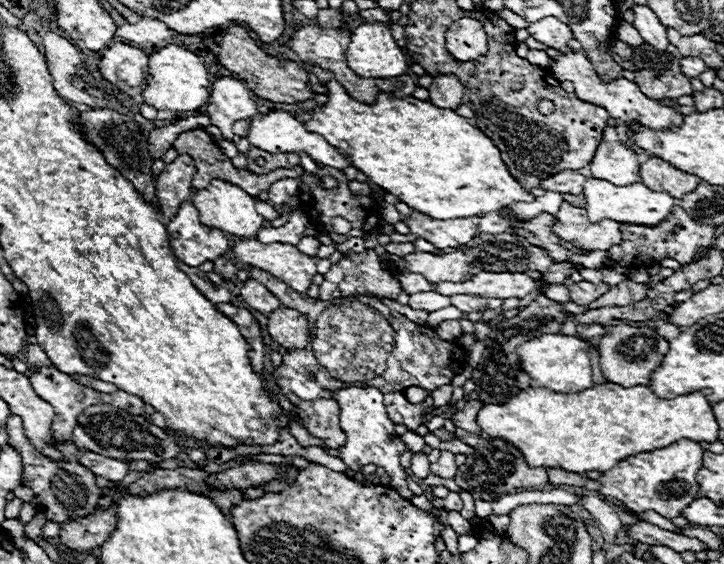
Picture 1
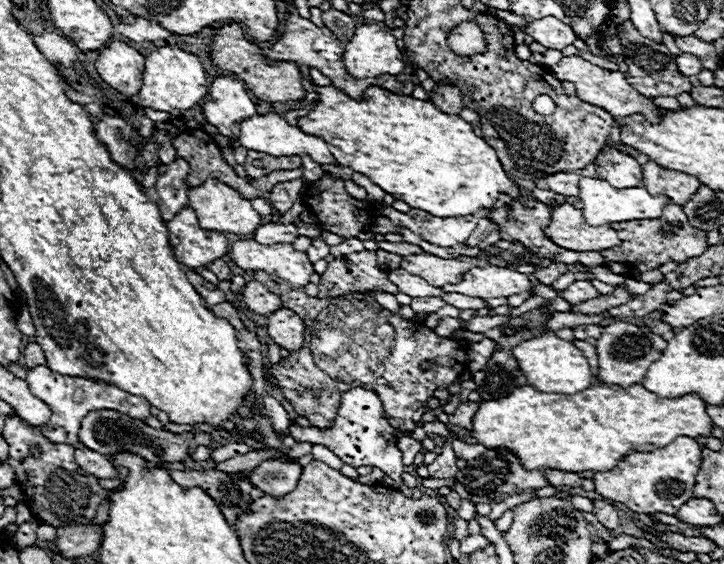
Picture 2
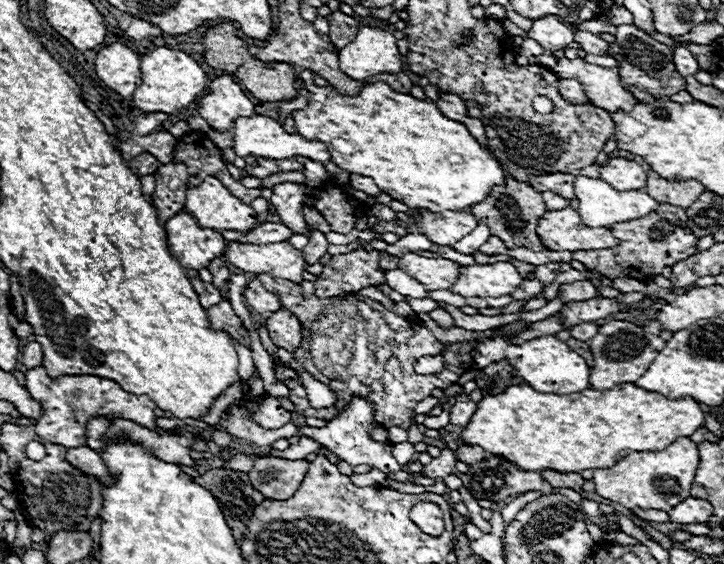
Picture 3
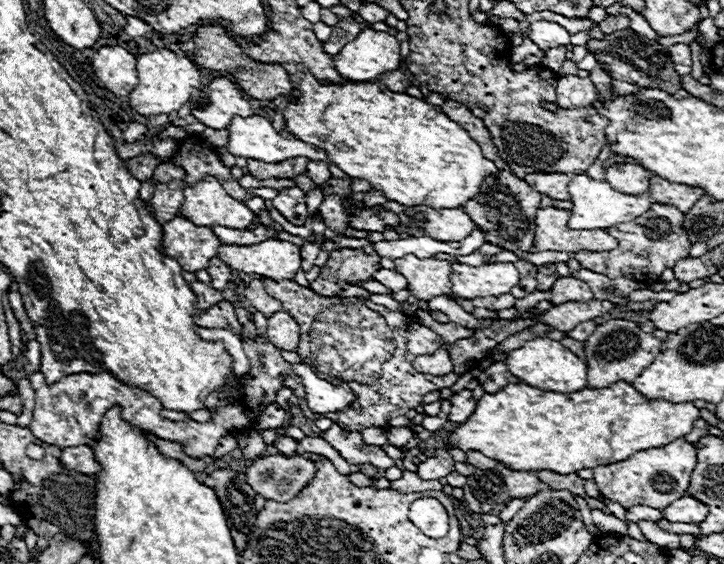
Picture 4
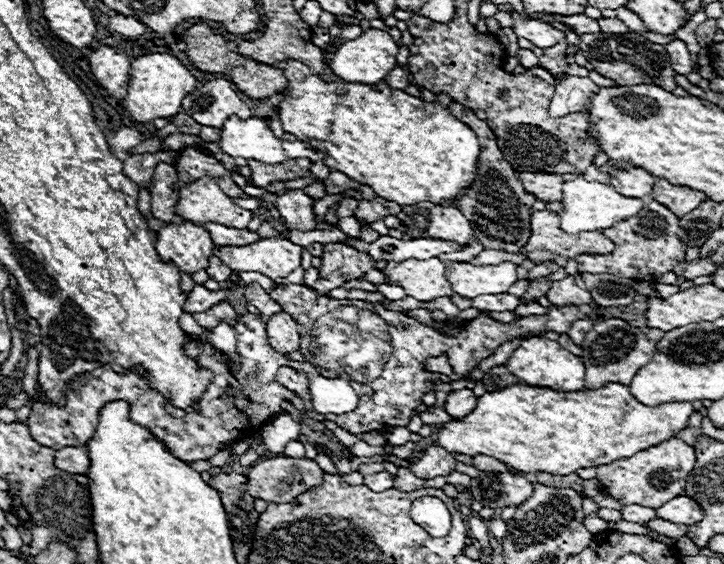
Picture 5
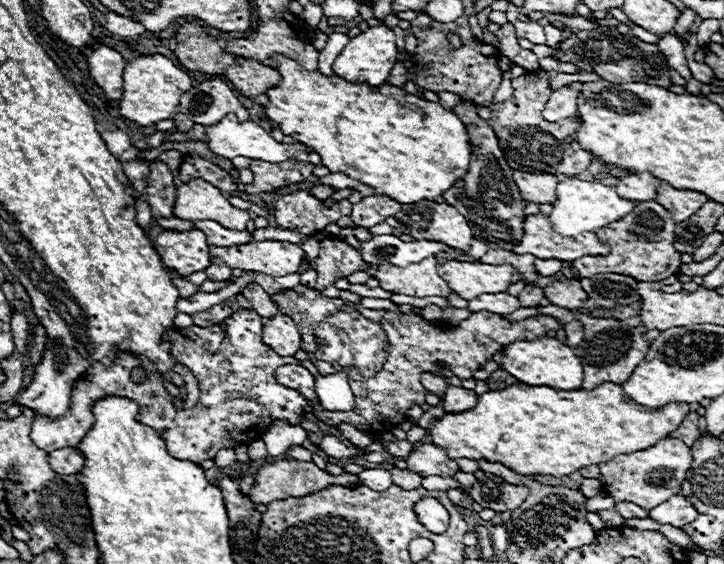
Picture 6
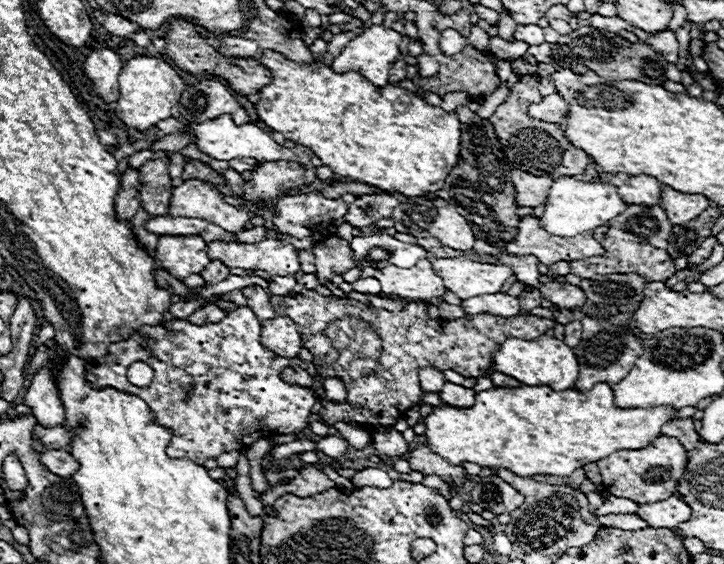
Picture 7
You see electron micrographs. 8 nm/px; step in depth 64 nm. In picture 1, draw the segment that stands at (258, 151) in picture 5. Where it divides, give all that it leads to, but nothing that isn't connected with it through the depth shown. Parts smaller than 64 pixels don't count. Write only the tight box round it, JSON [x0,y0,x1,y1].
[246,112,352,168]

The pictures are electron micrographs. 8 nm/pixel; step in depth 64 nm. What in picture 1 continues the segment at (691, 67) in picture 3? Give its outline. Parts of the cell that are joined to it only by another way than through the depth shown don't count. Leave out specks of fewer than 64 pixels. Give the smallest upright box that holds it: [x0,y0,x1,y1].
[678,56,706,78]

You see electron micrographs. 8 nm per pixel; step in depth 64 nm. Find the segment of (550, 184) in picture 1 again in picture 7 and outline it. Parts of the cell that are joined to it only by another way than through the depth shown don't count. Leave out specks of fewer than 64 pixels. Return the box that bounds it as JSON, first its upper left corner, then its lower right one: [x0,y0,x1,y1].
[510,170,552,208]

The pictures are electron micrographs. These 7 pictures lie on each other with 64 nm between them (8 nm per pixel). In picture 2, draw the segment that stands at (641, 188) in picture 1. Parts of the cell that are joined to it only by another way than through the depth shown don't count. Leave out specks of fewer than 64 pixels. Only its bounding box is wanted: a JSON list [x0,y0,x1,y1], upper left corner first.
[578,178,670,226]

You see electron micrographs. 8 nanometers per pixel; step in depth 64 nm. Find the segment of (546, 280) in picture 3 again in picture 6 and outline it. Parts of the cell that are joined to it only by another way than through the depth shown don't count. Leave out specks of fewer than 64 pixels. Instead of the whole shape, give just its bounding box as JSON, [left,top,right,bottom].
[518,284,544,308]

